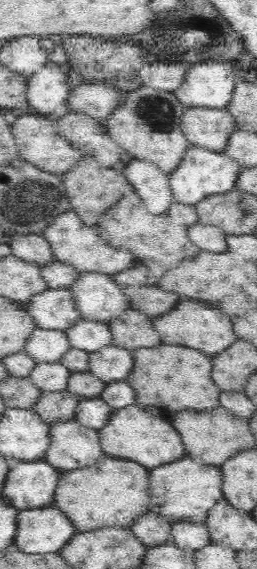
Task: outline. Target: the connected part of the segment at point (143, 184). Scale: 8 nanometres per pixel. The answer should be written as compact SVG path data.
M133 160L125 164L123 174L133 184L135 192L141 196L143 204L151 214L165 212L175 202L171 191L170 173L163 172L155 163Z

